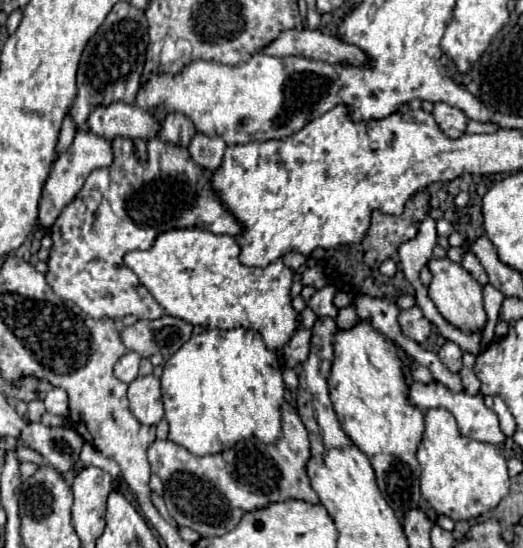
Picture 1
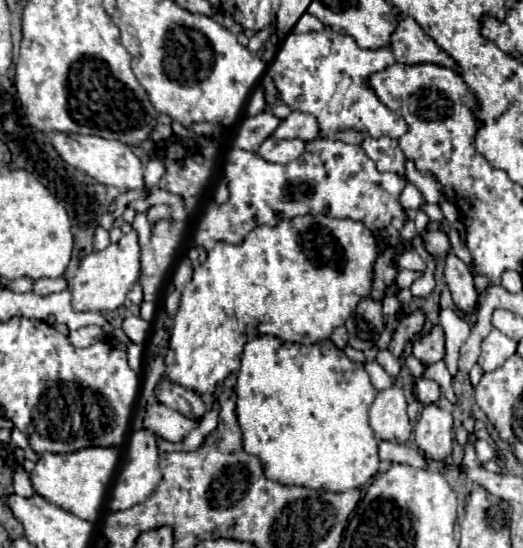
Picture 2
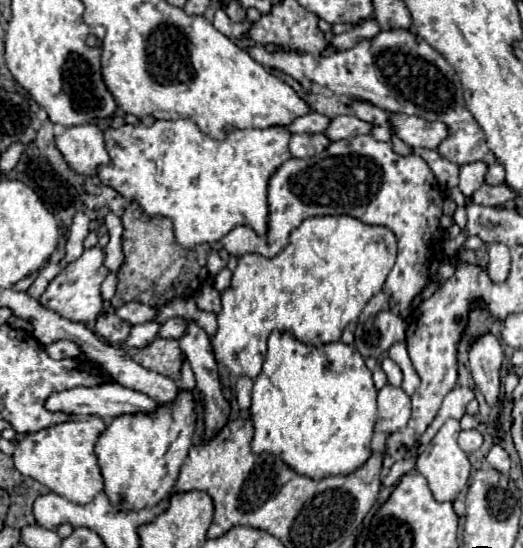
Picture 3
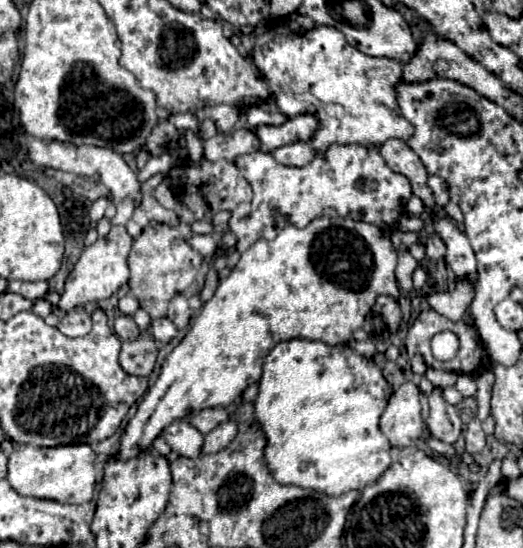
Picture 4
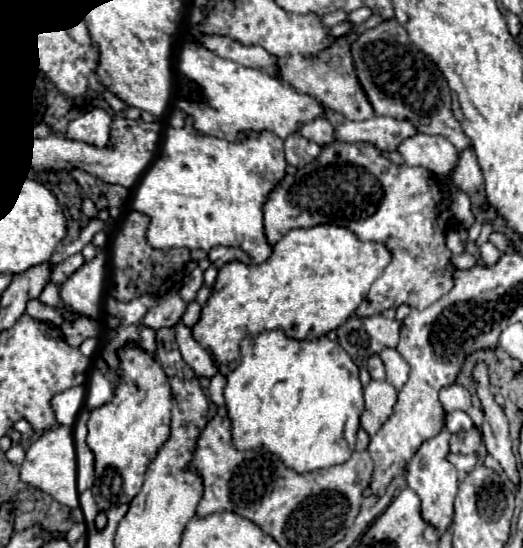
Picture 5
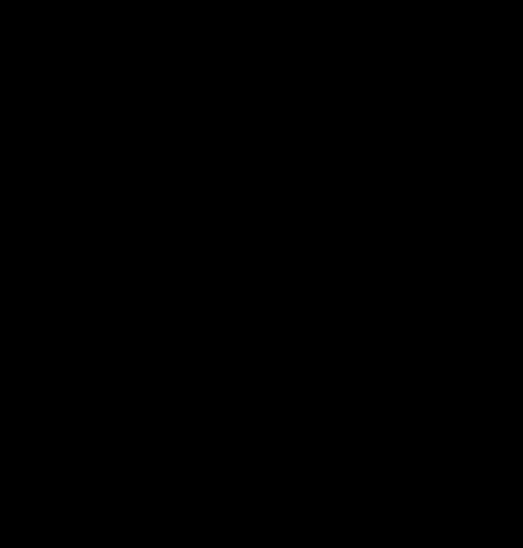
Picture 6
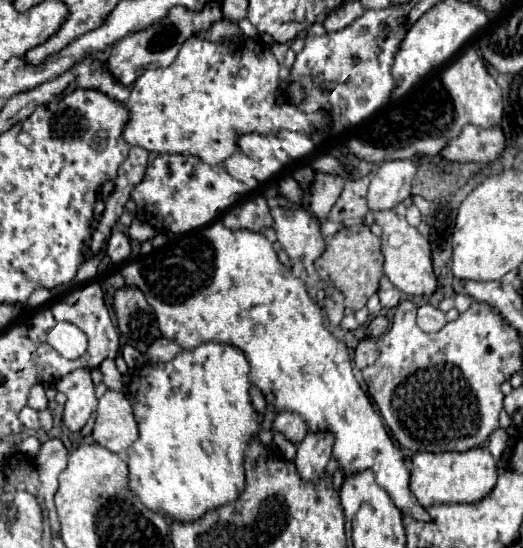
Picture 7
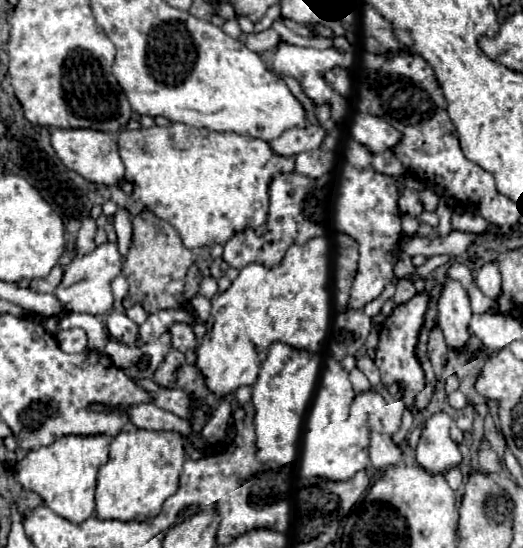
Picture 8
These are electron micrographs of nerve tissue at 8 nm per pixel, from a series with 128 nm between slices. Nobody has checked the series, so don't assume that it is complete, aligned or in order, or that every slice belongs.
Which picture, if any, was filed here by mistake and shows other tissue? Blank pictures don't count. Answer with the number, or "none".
none

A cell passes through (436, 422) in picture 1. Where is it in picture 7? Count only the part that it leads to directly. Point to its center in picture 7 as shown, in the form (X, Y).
(468, 477)

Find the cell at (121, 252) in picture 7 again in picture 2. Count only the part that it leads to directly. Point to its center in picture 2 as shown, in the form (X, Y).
(438, 242)

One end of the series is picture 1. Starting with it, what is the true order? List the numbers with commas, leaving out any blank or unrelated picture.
1, 5, 3, 8, 2, 4, 7

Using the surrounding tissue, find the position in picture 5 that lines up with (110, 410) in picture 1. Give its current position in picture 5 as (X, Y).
(408, 413)

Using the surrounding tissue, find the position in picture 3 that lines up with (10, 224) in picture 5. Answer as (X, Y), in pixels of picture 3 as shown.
(1, 232)

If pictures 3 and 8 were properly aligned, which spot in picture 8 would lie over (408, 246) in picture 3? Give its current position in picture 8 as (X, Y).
(378, 257)

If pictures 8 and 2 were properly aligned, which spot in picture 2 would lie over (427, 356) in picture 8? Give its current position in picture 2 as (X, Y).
(446, 353)

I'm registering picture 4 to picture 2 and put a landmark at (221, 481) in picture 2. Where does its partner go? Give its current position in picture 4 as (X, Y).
(228, 483)

